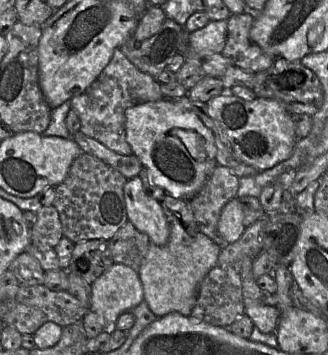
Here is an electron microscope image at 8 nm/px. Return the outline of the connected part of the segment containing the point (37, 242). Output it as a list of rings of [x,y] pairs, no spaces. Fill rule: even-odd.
[[[42,206],[36,216],[37,221],[30,229],[31,246],[39,250],[54,249],[64,236],[57,209],[54,206]]]

